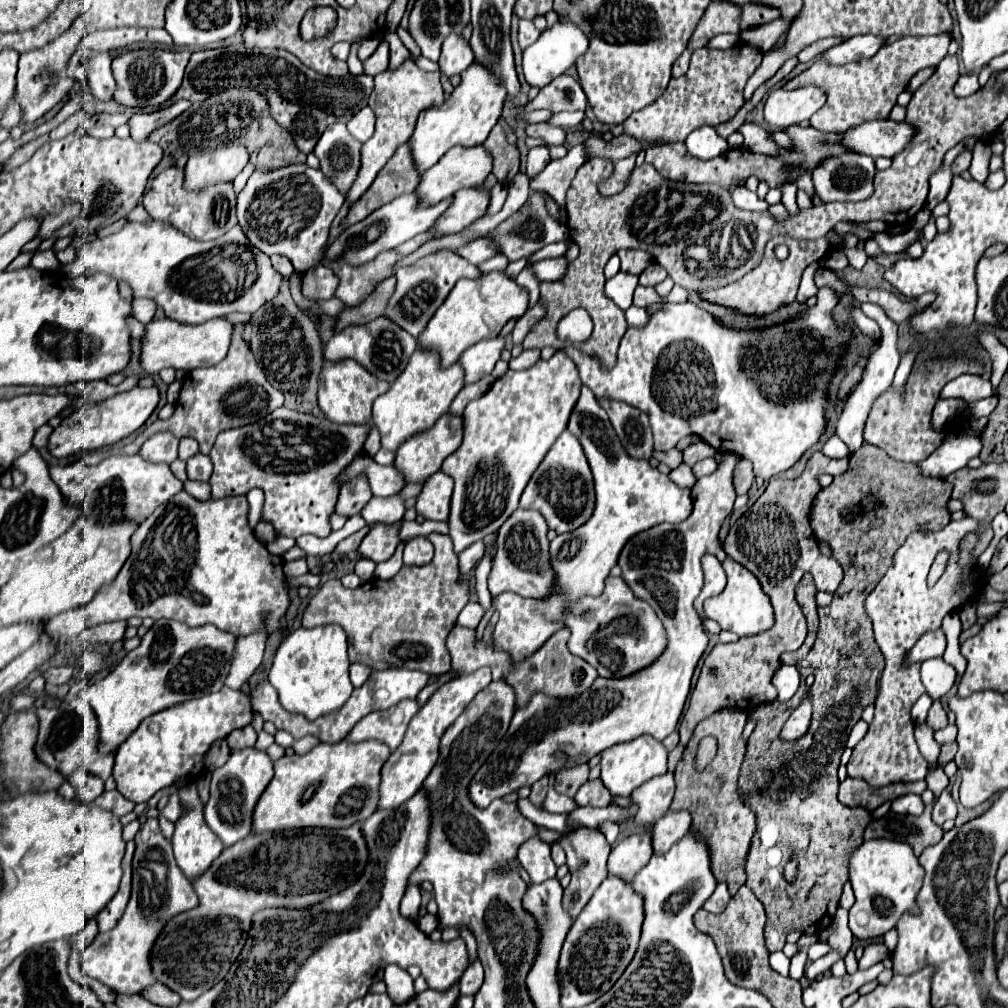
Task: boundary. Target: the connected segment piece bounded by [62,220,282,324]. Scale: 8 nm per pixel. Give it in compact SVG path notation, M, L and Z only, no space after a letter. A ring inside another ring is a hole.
M158 220L148 224L130 222L110 236L94 238L82 244L78 248L76 260L68 266L62 266L62 272L68 276L94 276L104 272L118 282L126 282L132 288L134 298L150 298L160 308L164 308L168 318L190 324L202 324L210 318L220 318L230 312L256 312L264 302L276 296L282 278L272 266L270 256L254 248L240 226L234 226L230 232L226 232L226 236L220 236L214 242L198 242L178 232L174 226L162 224Z

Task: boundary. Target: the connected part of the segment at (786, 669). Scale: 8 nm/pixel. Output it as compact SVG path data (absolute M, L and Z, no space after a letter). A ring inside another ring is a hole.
M782 664L776 672L774 672L774 678L772 678L772 684L776 686L778 690L778 702L788 702L796 690L798 690L798 684L800 684L800 676L798 676L798 670L796 666L786 666Z

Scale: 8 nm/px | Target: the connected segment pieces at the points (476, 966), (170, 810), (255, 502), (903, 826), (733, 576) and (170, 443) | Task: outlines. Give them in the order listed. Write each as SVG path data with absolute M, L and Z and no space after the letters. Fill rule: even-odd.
M480 960L470 964L460 978L460 994L476 994L484 982L484 968Z
M176 792L170 796L170 802L168 802L168 806L160 812L162 816L166 816L168 820L172 820L172 822L176 822L178 820L178 816L180 816L180 802L178 802L178 796L176 796Z
M254 488L248 492L248 504L250 504L250 524L256 524L262 514L264 506L264 492L260 488Z
M935 802L926 805L926 812L922 816L904 816L904 814L888 812L884 818L868 824L868 828L864 832L864 840L892 838L892 840L910 842L916 856L920 856L920 852L926 846L936 844L944 834L942 828L936 826L930 818L930 810L932 810L934 804Z
M730 558L724 562L724 570L728 576L728 584L722 594L712 596L704 602L704 614L708 618L716 620L724 630L730 630L738 636L754 636L754 634L760 634L760 632L772 628L774 626L774 608L770 604L770 596L762 590L758 578L750 570L746 570L742 564L730 560Z
M162 432L162 434L154 434L152 438L148 438L142 444L138 454L150 462L170 464L176 460L176 452L178 452L178 438L170 436L168 432Z

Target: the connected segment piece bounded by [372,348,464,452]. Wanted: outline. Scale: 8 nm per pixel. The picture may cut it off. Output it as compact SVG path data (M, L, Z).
M418 348L410 358L406 370L392 382L390 390L374 400L372 424L380 430L382 448L396 452L402 442L410 436L426 432L440 416L444 416L454 400L454 396L464 388L462 370L458 364L450 368L440 368L440 358L432 350Z

